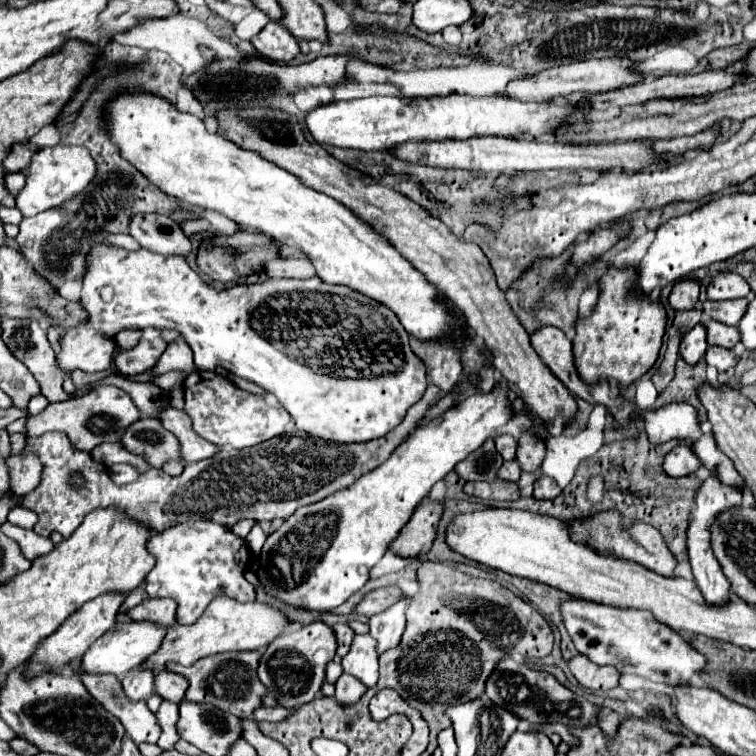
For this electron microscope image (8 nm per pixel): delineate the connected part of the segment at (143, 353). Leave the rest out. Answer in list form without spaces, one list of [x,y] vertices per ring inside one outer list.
[[[140,340],[130,350],[120,350],[116,354],[116,368],[124,374],[142,374],[150,370],[166,346],[152,346],[146,340]]]

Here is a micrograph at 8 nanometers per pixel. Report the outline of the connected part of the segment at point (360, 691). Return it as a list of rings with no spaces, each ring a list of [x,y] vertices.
[[[342,674],[336,682],[336,700],[344,708],[348,708],[350,704],[356,704],[364,696],[364,692],[366,692],[366,686],[350,674]]]

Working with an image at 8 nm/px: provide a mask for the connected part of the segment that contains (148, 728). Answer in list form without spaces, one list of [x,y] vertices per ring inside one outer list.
[[[102,674],[102,676],[80,676],[84,686],[90,690],[90,694],[110,712],[114,714],[126,734],[136,742],[158,742],[160,738],[160,726],[154,718],[154,714],[148,710],[146,702],[132,704],[116,676],[112,674]]]

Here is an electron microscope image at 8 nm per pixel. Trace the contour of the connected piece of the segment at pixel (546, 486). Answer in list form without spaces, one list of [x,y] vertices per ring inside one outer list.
[[[540,476],[534,482],[534,498],[540,500],[548,500],[548,498],[556,498],[562,490],[558,488],[558,484],[554,484],[554,480],[550,480],[548,476]]]

